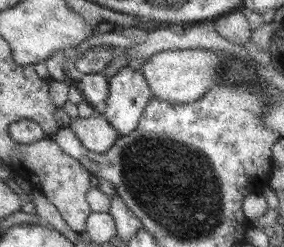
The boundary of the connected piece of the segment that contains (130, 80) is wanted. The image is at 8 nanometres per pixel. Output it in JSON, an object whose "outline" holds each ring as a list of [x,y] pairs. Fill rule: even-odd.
{"outline":[[[124,67],[108,78],[109,97],[101,109],[114,131],[127,135],[135,131],[143,110],[153,99],[151,87],[141,69]]]}

